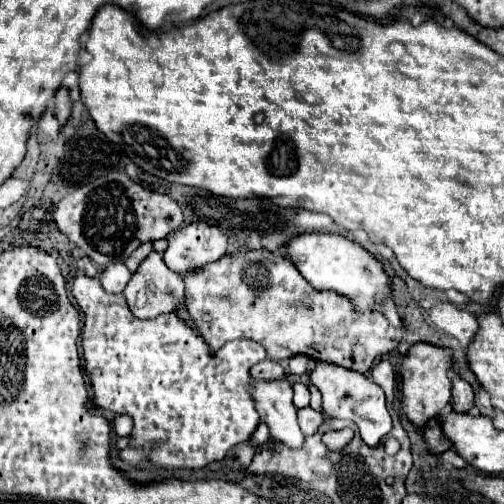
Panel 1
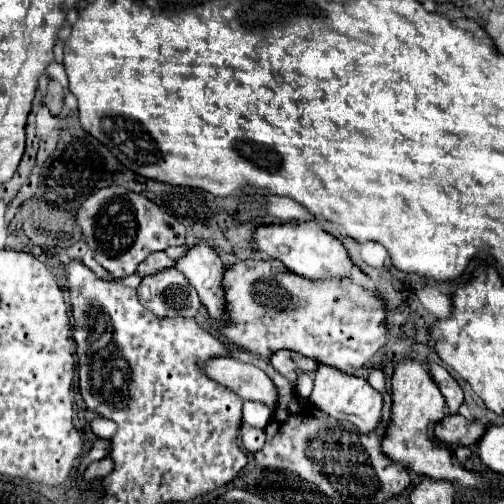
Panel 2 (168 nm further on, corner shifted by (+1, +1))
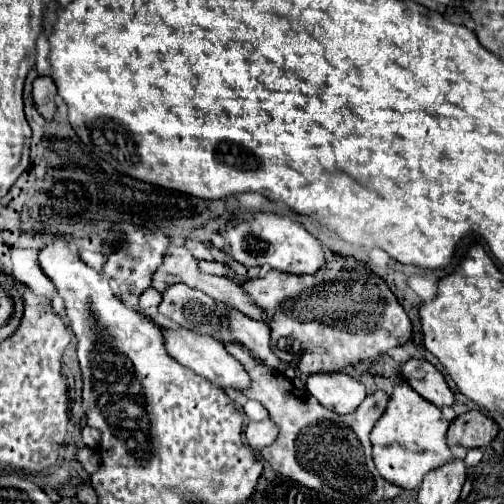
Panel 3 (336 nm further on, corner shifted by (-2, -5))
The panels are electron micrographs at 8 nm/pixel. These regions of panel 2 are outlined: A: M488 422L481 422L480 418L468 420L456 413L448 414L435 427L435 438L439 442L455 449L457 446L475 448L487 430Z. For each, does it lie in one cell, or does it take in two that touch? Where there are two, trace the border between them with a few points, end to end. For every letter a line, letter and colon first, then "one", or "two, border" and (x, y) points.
A: one

